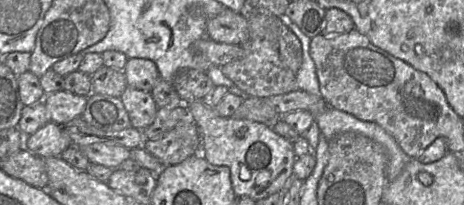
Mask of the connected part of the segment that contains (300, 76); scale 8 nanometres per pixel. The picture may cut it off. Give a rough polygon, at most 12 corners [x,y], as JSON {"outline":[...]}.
{"outline":[[295,23],[286,24],[302,45],[302,64],[296,73],[297,89],[321,95],[311,38]]}

